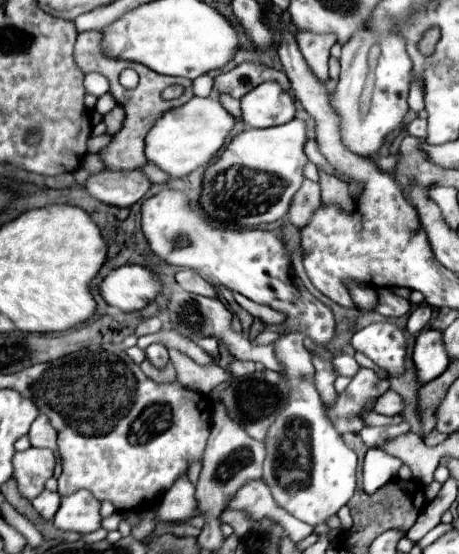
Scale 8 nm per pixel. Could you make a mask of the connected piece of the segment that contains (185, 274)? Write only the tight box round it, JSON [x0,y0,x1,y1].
[177,269,217,297]

